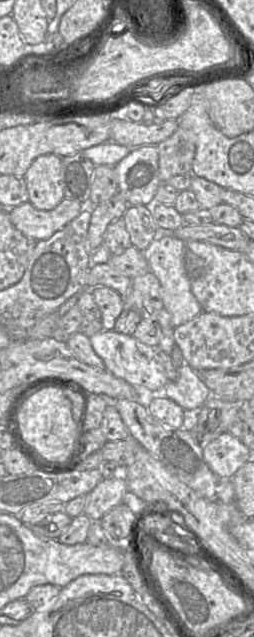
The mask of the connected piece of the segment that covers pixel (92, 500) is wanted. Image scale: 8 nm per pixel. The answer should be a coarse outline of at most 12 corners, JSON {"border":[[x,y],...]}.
{"border":[[102,479],[87,494],[84,514],[100,521],[123,502],[126,479]]}

